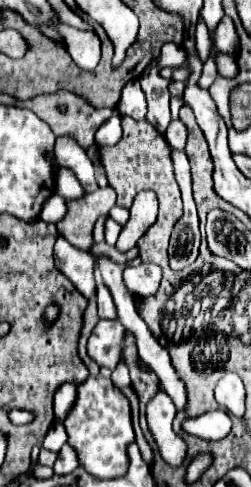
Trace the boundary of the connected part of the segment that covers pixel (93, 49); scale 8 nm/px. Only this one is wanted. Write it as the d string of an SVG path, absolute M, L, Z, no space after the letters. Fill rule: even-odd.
M62 23L48 25L48 27L56 29L66 39L66 49L80 69L84 69L84 71L96 69L96 65L100 61L100 39L96 33L78 31L74 27L68 27Z

